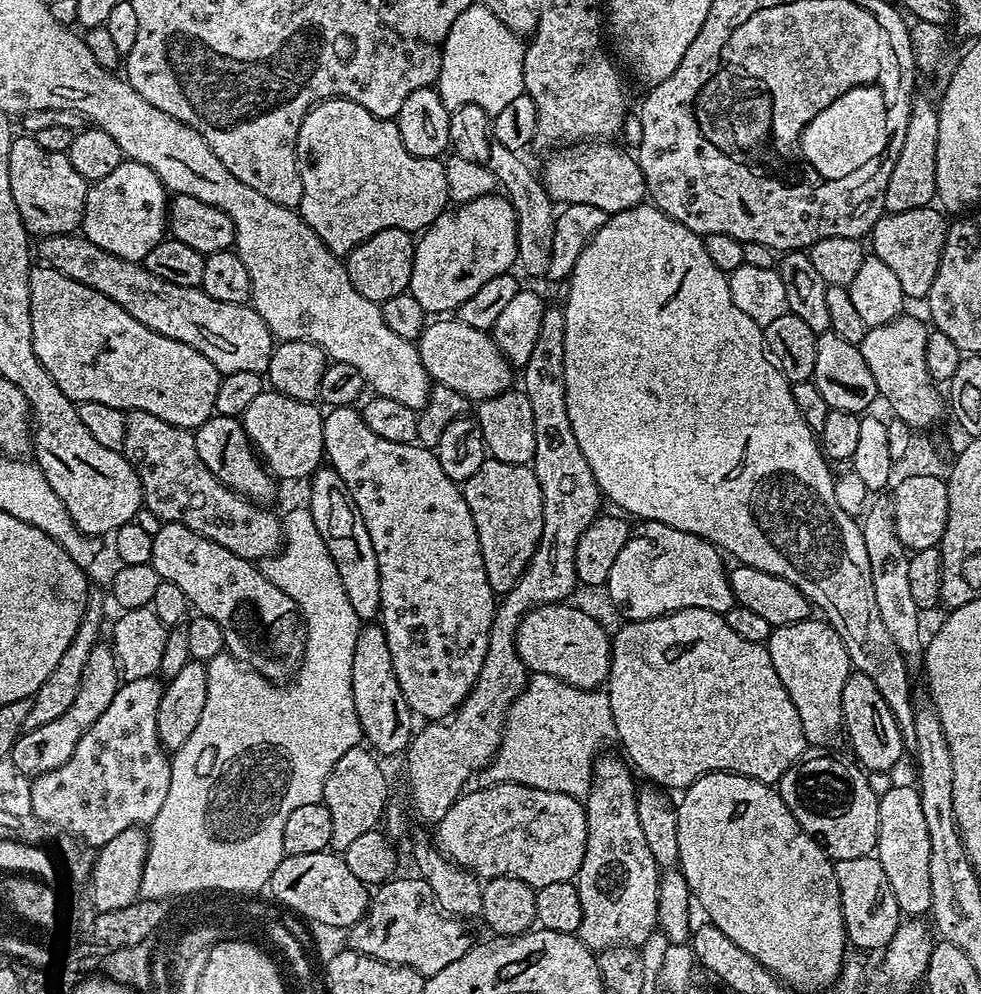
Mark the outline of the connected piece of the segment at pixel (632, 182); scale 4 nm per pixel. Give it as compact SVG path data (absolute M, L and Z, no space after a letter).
M584 142L579 146L569 147L567 150L556 150L552 157L544 164L542 181L545 190L549 193L557 205L566 204L589 204L598 206L598 210L609 214L621 212L627 208L637 208L639 204L645 203L648 196L648 187L642 178L640 163L631 151L623 147L615 148L612 142Z

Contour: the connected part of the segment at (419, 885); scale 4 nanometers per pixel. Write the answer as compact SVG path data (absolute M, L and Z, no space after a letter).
M419 875L389 878L371 893L368 909L347 933L351 951L378 958L387 964L397 964L418 970L427 978L446 970L450 962L458 962L473 946L463 919L449 916L436 905L434 894Z

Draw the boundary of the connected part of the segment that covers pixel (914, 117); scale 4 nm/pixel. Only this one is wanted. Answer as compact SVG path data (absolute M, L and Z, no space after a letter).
M924 96L912 102L910 122L906 126L906 142L898 150L890 182L886 182L885 213L927 208L936 200L936 159L938 158L938 108Z

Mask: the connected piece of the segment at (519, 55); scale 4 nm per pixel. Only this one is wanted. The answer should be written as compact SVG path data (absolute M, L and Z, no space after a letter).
M473 2L469 8L462 10L458 14L458 19L454 21L454 26L450 26L450 34L444 43L444 53L440 59L440 79L438 81L438 91L442 102L453 110L458 107L466 106L468 103L474 103L480 106L489 114L495 114L498 110L504 109L514 98L525 95L524 75L522 66L524 65L524 49L521 37L515 36L486 6L479 2Z

